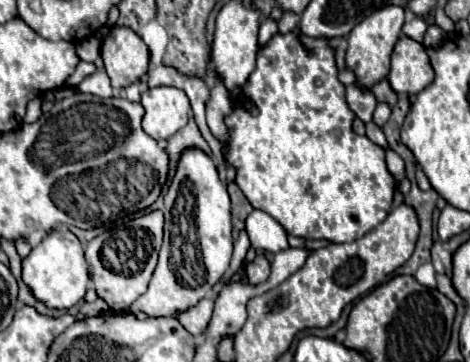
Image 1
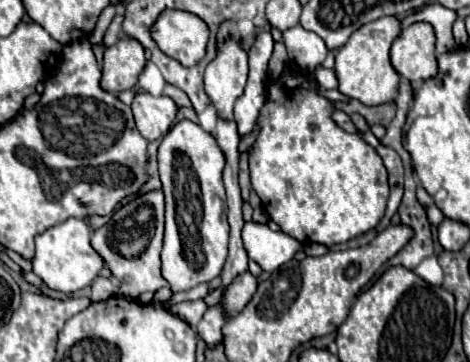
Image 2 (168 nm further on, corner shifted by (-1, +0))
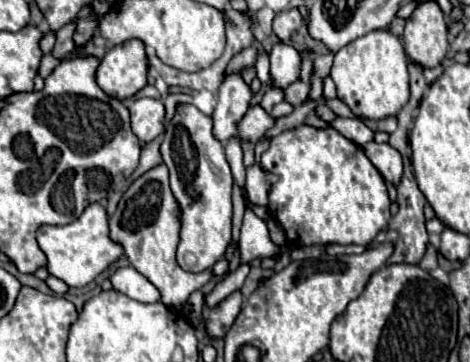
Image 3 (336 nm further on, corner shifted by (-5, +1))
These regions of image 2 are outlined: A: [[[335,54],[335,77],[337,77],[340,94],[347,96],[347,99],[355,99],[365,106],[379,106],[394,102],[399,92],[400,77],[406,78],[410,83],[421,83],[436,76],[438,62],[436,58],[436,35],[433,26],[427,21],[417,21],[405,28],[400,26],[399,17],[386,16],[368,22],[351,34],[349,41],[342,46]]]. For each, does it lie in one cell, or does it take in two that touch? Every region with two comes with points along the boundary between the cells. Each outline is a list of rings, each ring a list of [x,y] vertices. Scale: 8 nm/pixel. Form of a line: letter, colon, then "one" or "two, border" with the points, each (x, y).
A: two, border (402, 28), (389, 49), (390, 64), (400, 76)

